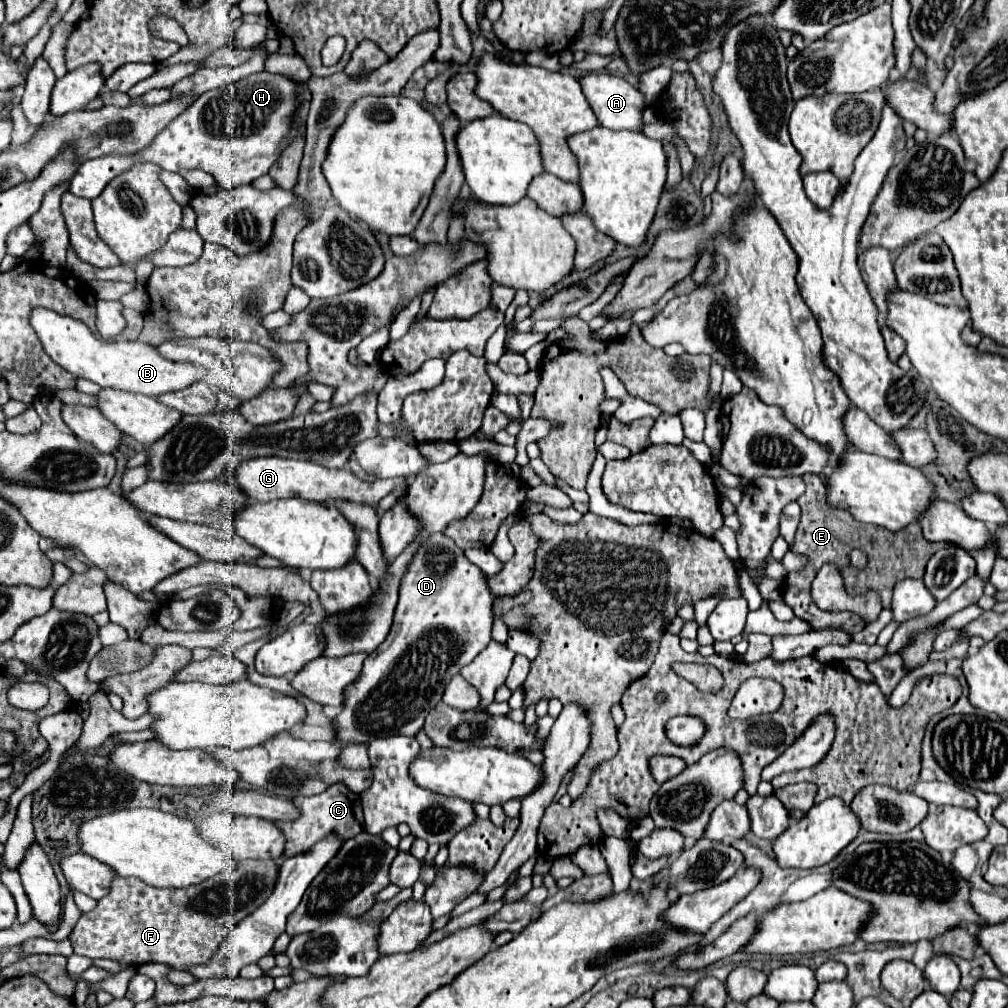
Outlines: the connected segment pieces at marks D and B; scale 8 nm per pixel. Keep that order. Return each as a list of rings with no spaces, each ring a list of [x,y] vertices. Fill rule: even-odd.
[[[443,532],[431,534],[431,538],[419,546],[415,558],[409,562],[407,574],[403,574],[391,632],[385,642],[367,656],[359,680],[347,686],[345,708],[335,718],[339,740],[369,744],[379,736],[415,736],[423,728],[427,712],[431,712],[441,700],[447,682],[491,642],[491,606],[493,594],[487,590],[487,576],[481,568],[471,564],[465,552]]]
[[[33,310],[31,326],[35,328],[45,352],[55,364],[59,364],[63,370],[71,372],[77,378],[99,384],[101,388],[159,398],[161,394],[183,390],[205,378],[205,370],[197,364],[171,362],[163,358],[153,346],[141,342],[101,342],[83,322],[51,310]]]

